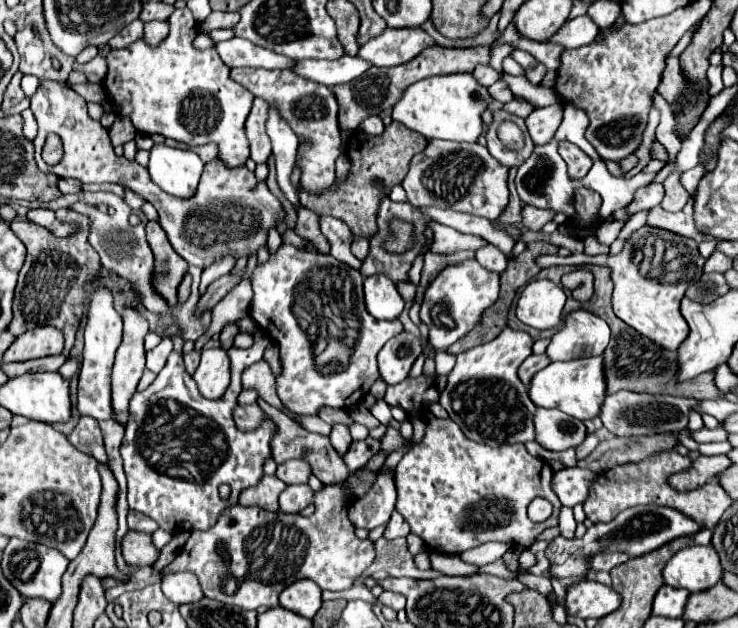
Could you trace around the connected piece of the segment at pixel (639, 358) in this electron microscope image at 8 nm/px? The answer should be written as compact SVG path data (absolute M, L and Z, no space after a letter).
M589 266L589 270L595 276L595 294L589 302L577 302L577 300L567 300L563 314L569 314L571 310L583 308L589 310L597 316L601 316L609 328L611 328L611 342L603 352L605 358L605 376L607 376L607 392L615 394L619 390L631 390L639 394L671 394L671 396L683 396L683 398L719 398L719 390L715 388L713 382L713 372L701 374L693 380L687 382L675 382L675 352L665 350L657 344L653 344L649 338L641 336L637 330L631 330L623 320L619 320L613 310L611 310L611 292L613 292L613 282L609 278L609 266Z

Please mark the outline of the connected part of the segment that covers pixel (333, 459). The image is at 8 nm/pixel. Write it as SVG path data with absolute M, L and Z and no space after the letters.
M257 400L257 404L261 406L261 410L271 416L271 420L275 420L275 436L271 440L271 454L273 454L273 460L277 464L281 462L287 462L291 458L301 458L301 460L307 460L311 464L311 470L313 474L323 482L323 484L335 484L335 482L341 482L349 476L349 468L347 464L343 462L343 456L339 456L335 452L335 448L331 448L331 442L327 436L321 436L321 434L315 434L315 432L307 432L303 426L299 426L295 420L291 420L283 410L279 408L273 408L271 404L267 404L265 400Z

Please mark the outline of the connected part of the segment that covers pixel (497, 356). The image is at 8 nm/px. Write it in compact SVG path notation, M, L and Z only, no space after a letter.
M505 326L495 340L457 356L457 364L449 374L449 384L445 392L441 392L439 404L447 410L449 418L461 426L465 436L489 446L535 440L535 404L529 398L527 386L517 376L521 362L531 356L531 346L533 338L527 332Z

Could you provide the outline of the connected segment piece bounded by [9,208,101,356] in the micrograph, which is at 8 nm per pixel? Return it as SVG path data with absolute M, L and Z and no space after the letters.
M65 208L57 210L55 216L61 222L75 224L77 230L67 238L57 238L51 230L35 222L29 220L11 222L11 230L27 246L27 260L19 272L19 282L13 300L13 322L9 326L9 332L13 336L21 336L23 332L37 326L45 326L45 324L55 326L65 334L63 356L69 356L87 302L85 282L93 278L93 274L101 268L101 264L99 264L99 254L87 242L87 234L89 234L87 218L77 214L75 210L65 210Z

